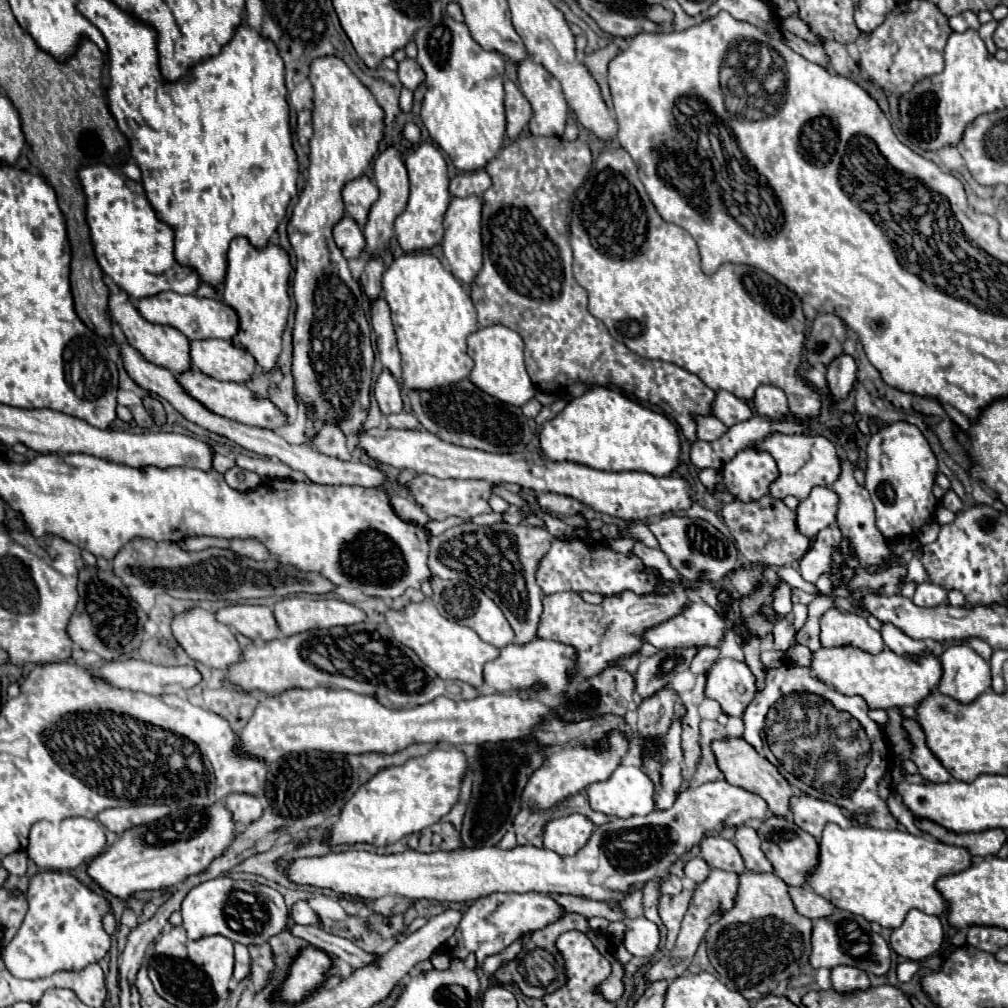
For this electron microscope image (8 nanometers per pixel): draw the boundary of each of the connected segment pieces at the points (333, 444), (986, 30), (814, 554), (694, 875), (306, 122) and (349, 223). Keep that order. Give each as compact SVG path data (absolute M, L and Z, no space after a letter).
M320 424L318 436L314 436L314 440L312 440L312 448L326 456L338 458L338 460L350 460L350 452L346 448L346 438L338 426Z
M992 20L990 24L982 24L982 26L980 26L980 30L978 30L990 54L996 54L996 50L998 50L998 48L994 46L994 42L992 42L992 32L994 32L994 28L996 28L996 24L998 24L998 22L994 22L994 20Z
M830 524L828 528L824 528L816 534L810 550L800 560L800 574L804 580L816 582L818 576L824 574L826 568L830 568L832 548L838 542L840 542L840 530L834 524Z
M692 858L686 866L684 866L684 874L694 880L696 884L700 884L702 880L706 880L706 876L710 874L710 866L706 864L706 860L702 858Z
M304 110L304 112L298 114L298 130L296 130L296 136L298 136L298 142L302 146L306 146L308 140L312 138L312 114L308 110Z
M344 216L334 226L334 242L338 244L344 258L348 258L348 260L358 258L366 248L366 240L364 240L364 234L362 234L360 226L348 216Z

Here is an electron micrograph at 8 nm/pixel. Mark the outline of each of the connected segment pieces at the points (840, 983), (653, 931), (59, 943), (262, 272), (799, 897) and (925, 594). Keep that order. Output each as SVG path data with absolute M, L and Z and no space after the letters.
M838 966L832 970L832 988L842 994L858 992L870 988L870 980L866 972L852 966Z
M644 916L628 920L624 946L632 956L652 956L658 950L658 944L660 944L660 930L654 922L650 922Z
M44 870L38 872L30 878L28 890L26 890L26 900L28 900L28 914L24 918L22 928L14 936L14 940L4 948L2 960L5 967L14 974L16 978L46 978L52 976L58 970L66 972L80 972L88 964L100 962L108 950L110 950L110 934L102 926L102 918L112 912L110 900L102 894L96 894L88 886L84 886L78 878L74 878L68 872L54 872L54 870Z
M234 238L228 250L228 272L224 282L224 304L236 310L238 314L238 334L234 336L234 346L244 348L256 358L256 364L262 372L276 368L280 356L282 332L286 328L286 318L290 312L288 280L290 280L290 260L280 246L268 244L264 250L250 246L246 238Z
M790 888L788 890L796 910L810 918L810 920L818 920L818 918L826 918L830 916L830 912L834 912L834 904L830 904L830 900L818 896L816 892L812 892L812 888Z
M930 582L918 584L912 602L916 606L940 606L946 602L946 590L938 588L938 584L930 584Z

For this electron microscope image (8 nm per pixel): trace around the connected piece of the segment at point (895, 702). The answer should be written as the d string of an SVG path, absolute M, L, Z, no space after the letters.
M854 646L820 648L812 654L812 672L826 684L846 696L862 696L870 708L898 708L920 704L940 682L942 662L930 650L922 656L898 656L884 648L880 654L868 654Z

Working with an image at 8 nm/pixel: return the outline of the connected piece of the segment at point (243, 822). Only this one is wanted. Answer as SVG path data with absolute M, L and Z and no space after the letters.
M230 794L226 798L226 808L230 808L234 820L240 826L248 826L254 820L258 820L258 816L262 816L264 808L262 808L262 800L250 794Z

